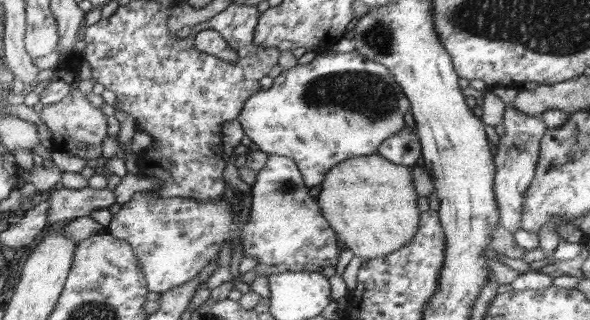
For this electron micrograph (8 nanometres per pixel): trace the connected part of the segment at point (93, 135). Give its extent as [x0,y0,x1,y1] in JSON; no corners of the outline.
[41,82,108,160]

